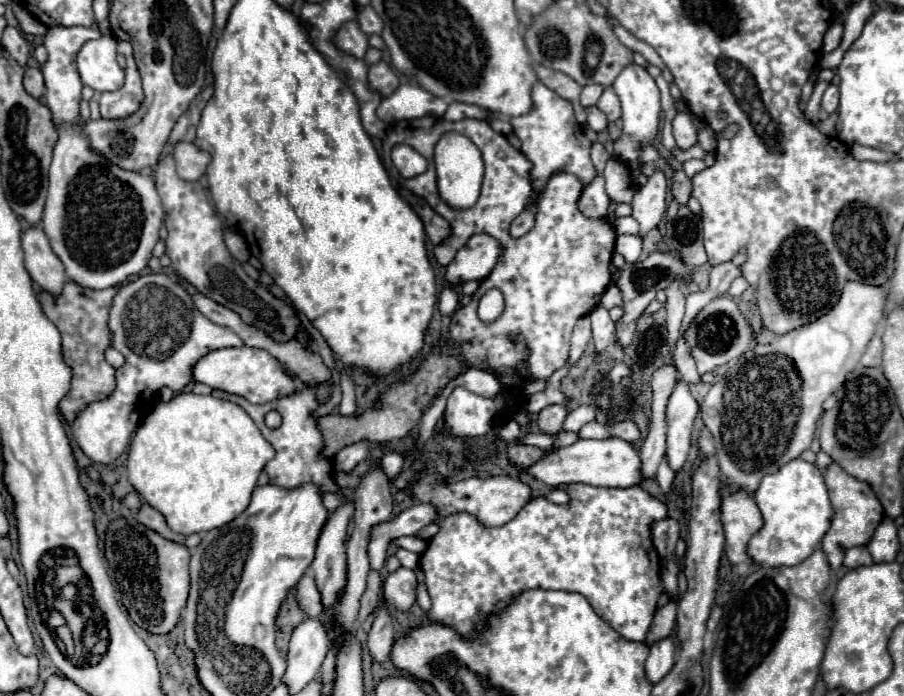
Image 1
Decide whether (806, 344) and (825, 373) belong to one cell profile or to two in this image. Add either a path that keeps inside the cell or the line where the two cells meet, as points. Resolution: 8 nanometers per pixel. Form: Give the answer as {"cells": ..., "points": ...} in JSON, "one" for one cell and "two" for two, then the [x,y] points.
{"cells":"one","points":[[808,362]]}

